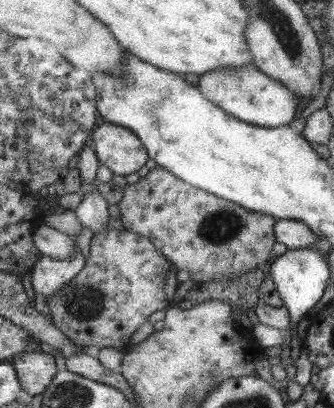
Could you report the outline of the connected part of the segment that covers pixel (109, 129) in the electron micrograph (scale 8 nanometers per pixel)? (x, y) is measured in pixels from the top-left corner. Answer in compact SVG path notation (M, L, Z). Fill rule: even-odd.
M105 121L94 129L91 146L95 149L98 160L115 175L126 176L138 172L150 158L138 134Z

